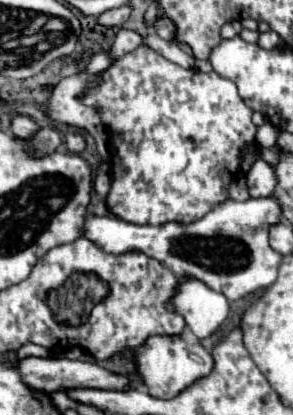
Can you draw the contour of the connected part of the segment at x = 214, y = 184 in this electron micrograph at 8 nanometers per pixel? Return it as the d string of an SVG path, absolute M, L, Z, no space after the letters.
M138 46L134 52L116 60L104 72L104 84L88 90L82 102L100 108L108 128L108 142L112 146L110 170L114 174L108 208L118 218L132 224L190 224L200 220L228 198L226 188L242 162L240 148L254 142L256 136L252 110L242 102L232 80L216 72L204 74L200 70L186 70L148 46Z

